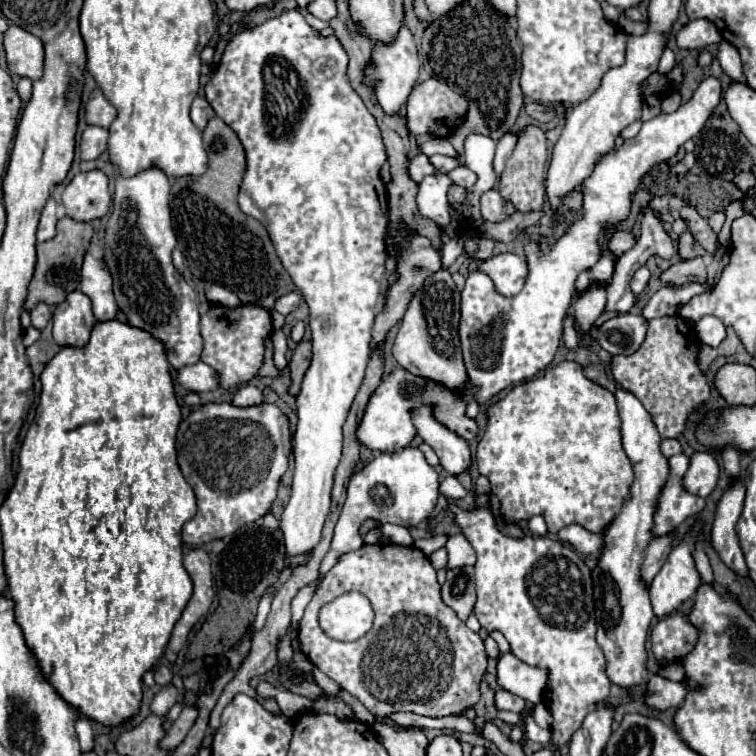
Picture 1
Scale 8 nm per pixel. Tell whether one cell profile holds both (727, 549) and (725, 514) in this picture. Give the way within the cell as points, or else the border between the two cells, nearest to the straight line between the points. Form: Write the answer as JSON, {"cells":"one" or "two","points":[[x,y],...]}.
{"cells":"one","points":[[729,545]]}

